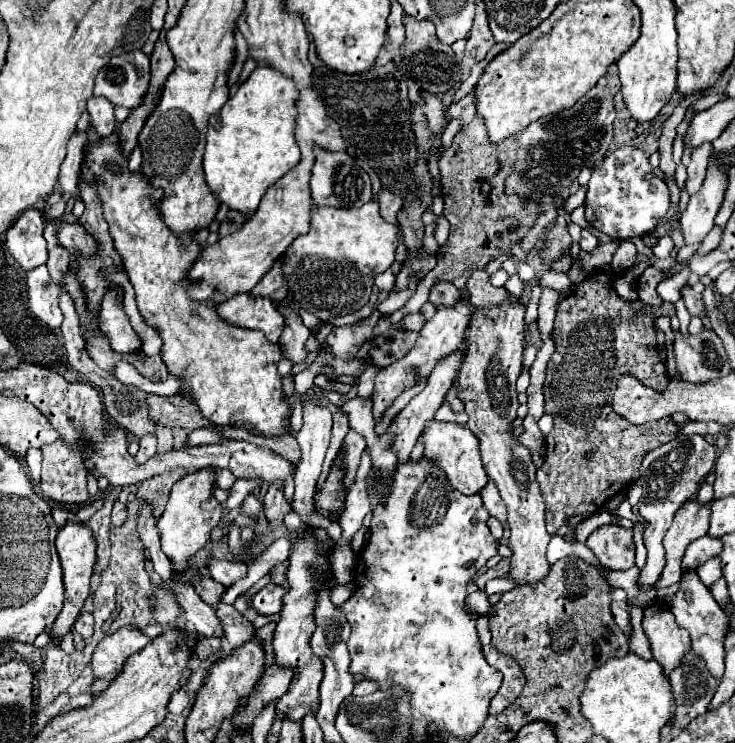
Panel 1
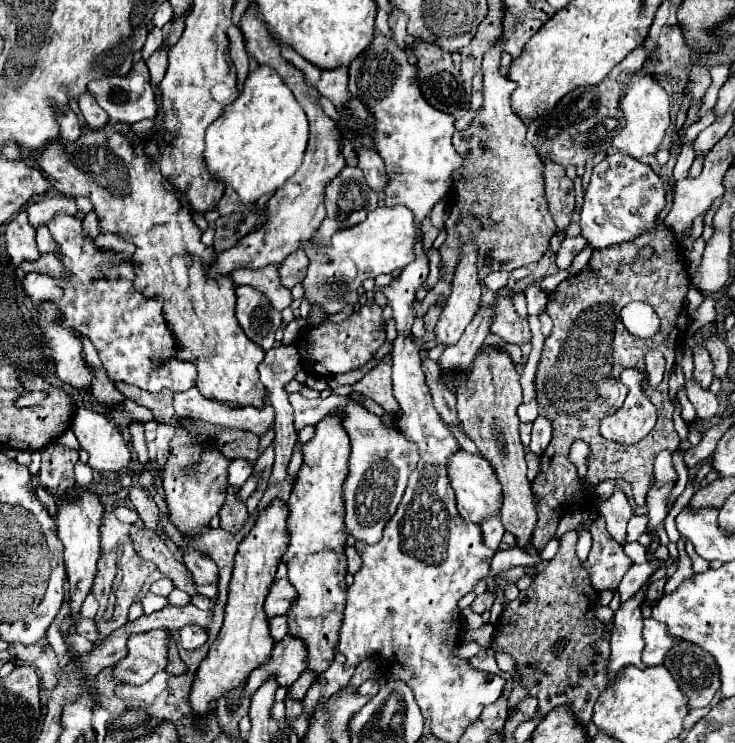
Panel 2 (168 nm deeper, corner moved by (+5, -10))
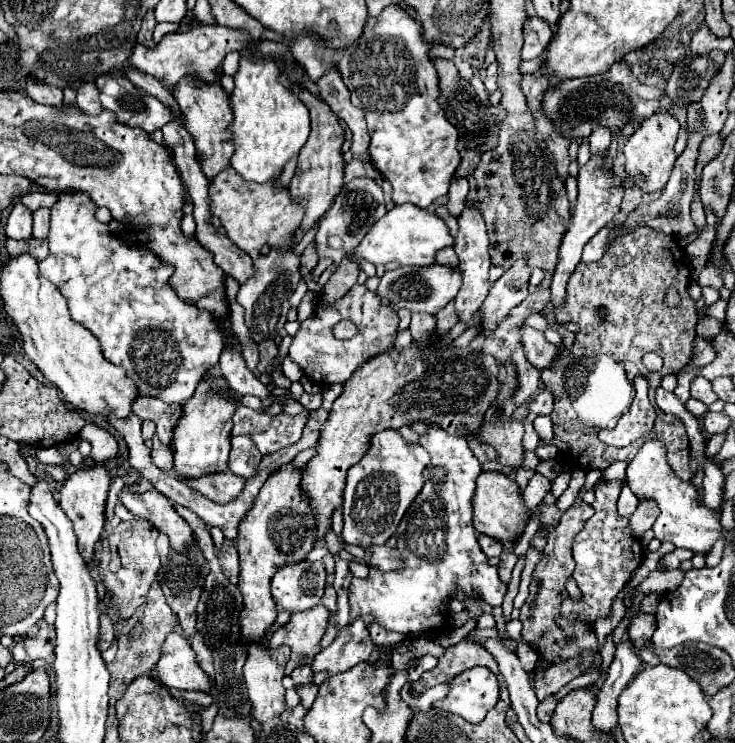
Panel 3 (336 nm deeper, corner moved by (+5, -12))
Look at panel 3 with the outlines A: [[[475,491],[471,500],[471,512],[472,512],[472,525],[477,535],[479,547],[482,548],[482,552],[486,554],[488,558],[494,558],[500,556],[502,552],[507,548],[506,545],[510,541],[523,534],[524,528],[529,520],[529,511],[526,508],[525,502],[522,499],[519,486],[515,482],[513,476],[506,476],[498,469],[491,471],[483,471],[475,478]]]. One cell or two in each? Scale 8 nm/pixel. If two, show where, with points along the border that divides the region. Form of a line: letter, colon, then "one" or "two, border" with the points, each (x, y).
A: two, border (478, 534), (486, 533), (506, 544)

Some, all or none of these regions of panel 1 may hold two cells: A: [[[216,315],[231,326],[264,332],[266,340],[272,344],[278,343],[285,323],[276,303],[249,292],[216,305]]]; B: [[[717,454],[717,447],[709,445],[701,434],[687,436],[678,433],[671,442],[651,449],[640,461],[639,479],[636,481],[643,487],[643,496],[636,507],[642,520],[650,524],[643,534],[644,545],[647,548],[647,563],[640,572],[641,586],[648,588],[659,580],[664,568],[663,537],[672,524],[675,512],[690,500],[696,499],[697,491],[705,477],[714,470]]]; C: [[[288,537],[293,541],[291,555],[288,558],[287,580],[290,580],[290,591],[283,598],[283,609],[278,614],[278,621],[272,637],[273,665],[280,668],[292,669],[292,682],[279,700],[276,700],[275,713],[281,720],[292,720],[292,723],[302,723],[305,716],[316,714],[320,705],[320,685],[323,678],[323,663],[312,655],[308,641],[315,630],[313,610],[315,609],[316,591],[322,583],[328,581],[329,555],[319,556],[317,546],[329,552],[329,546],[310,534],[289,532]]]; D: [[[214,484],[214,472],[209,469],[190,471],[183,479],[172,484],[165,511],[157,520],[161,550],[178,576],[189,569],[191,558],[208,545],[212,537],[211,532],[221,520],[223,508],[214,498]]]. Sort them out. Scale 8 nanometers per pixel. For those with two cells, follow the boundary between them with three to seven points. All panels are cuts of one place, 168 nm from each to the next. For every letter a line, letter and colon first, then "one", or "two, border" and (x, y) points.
A: one
B: one
C: one
D: one

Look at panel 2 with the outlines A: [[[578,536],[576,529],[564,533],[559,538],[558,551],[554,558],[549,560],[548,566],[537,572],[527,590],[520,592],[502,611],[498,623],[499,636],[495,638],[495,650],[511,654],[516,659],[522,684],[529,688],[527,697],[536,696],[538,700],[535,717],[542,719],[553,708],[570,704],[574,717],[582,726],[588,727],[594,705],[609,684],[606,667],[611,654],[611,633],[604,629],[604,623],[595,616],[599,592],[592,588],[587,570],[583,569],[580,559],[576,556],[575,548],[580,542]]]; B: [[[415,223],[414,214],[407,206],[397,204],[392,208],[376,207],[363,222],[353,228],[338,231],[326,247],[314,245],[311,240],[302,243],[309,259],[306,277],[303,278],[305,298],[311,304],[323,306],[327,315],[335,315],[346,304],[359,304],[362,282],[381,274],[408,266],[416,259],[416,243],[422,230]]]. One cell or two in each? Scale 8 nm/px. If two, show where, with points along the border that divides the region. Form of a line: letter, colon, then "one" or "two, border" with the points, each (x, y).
A: one
B: one

